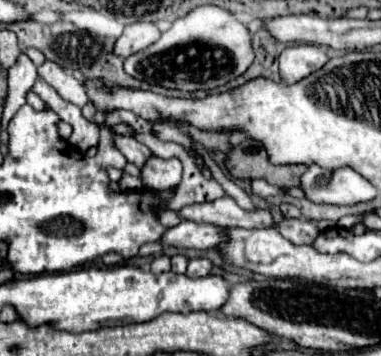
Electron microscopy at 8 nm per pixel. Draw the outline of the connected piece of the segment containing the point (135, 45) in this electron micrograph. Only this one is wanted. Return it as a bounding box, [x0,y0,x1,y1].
[115,23,161,59]

